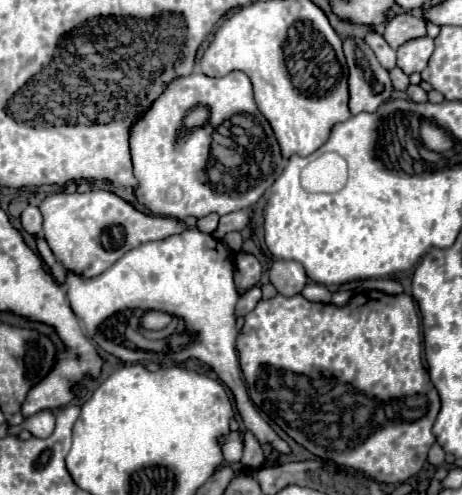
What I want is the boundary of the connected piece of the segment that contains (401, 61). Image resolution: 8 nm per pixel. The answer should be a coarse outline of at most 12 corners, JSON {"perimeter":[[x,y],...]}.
{"perimeter":[[429,36],[397,48],[397,66],[423,72],[433,54]]}

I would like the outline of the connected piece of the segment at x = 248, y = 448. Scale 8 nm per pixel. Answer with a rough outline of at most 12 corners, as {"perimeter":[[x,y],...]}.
{"perimeter":[[245,430],[241,466],[261,468],[265,456],[261,444]]}

